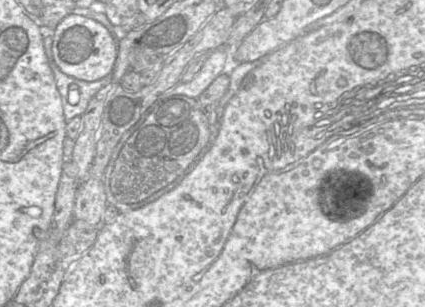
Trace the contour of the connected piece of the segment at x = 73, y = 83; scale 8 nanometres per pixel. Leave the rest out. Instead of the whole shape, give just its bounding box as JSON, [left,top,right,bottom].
[43,35,112,123]

